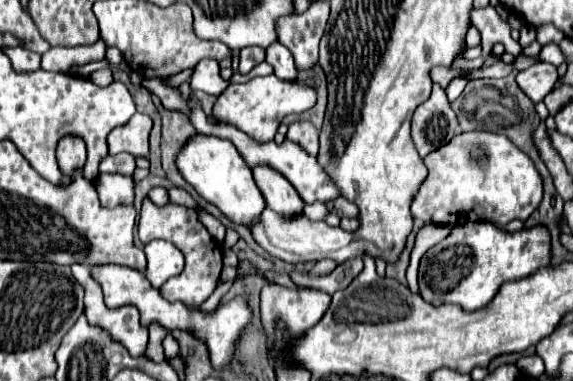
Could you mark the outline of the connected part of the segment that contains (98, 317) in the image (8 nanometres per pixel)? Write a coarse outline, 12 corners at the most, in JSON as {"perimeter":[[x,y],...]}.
{"perimeter":[[83,265],[85,285],[85,315],[121,341],[131,357],[145,355],[147,327],[133,305],[111,309]]}

